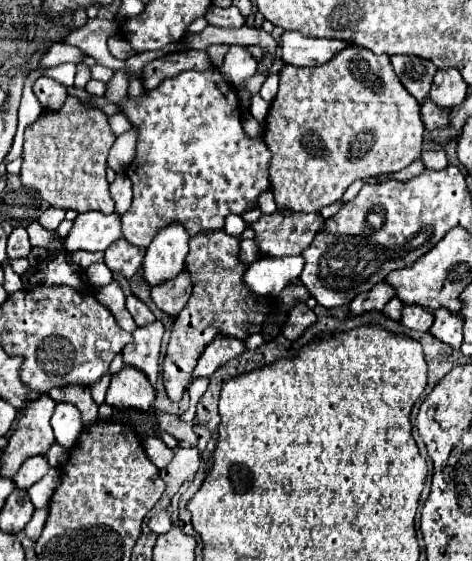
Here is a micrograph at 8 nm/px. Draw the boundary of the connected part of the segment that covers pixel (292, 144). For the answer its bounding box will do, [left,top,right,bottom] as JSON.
[264,45,424,213]

